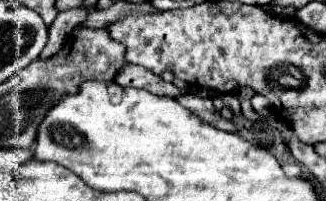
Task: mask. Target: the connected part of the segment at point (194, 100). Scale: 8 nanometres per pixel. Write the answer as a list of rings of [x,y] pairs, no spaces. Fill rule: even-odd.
[[[186,93],[186,95],[180,95],[176,99],[180,101],[182,107],[186,107],[188,111],[192,111],[200,119],[204,119],[204,123],[210,123],[212,127],[222,129],[222,131],[236,131],[236,127],[234,127],[232,121],[226,121],[226,119],[220,117],[220,113],[212,105],[212,99],[206,99],[206,97],[194,95],[194,93]]]

